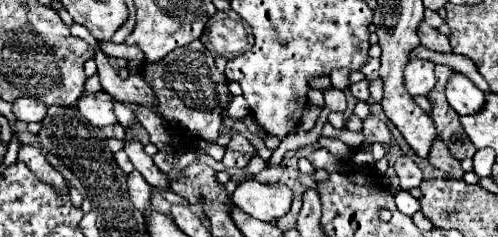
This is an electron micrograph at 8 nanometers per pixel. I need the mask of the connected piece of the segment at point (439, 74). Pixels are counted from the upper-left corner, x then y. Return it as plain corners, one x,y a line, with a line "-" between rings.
436,65
434,71
436,84
433,92
429,94
431,118
437,126
437,136
447,144
447,148
457,160
463,160
475,154
475,146
461,128
459,114
453,112
453,108
449,108
449,102
445,100
445,84
451,76
455,76
455,70
446,65

